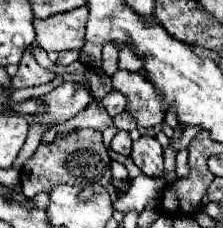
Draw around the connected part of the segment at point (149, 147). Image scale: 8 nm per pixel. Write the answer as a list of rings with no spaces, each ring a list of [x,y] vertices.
[[[142,135],[138,141],[134,141],[132,145],[132,159],[134,163],[140,167],[140,171],[144,175],[162,175],[162,155],[164,155],[164,149],[162,145],[158,143],[156,137],[150,137],[150,135]]]

